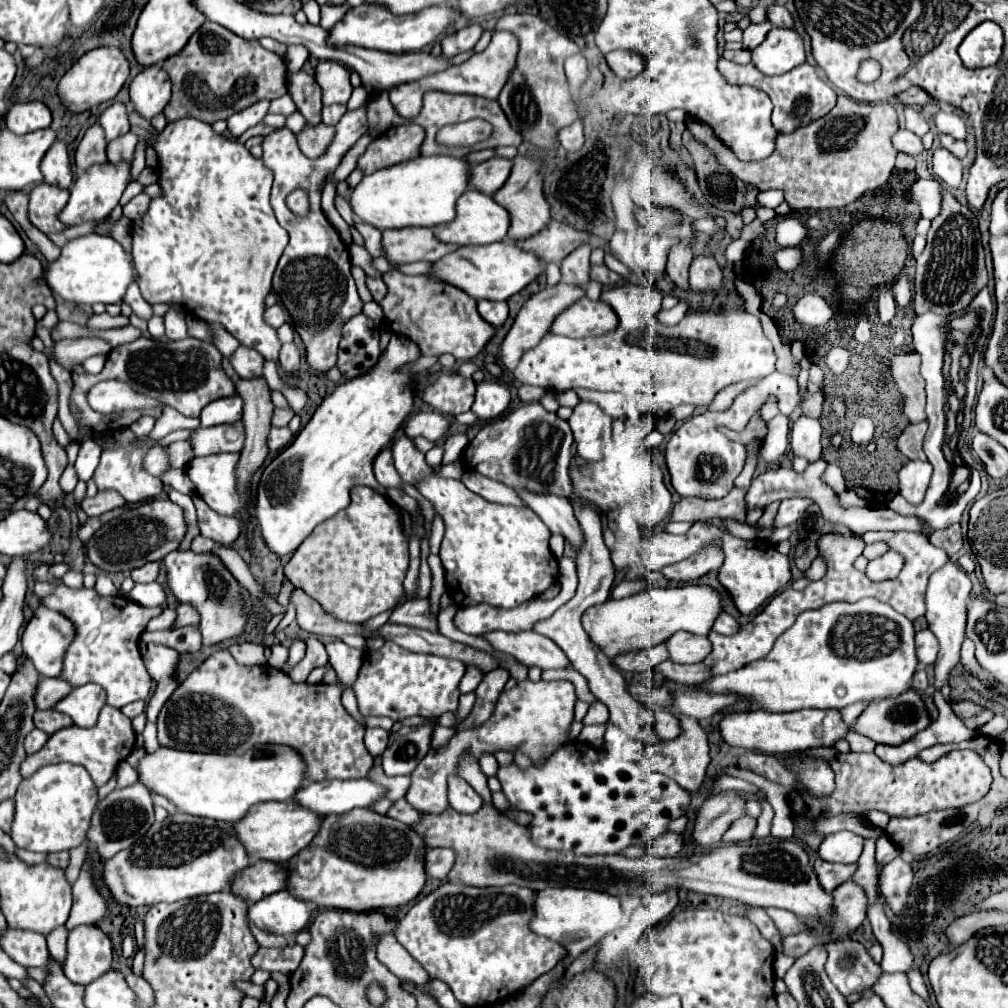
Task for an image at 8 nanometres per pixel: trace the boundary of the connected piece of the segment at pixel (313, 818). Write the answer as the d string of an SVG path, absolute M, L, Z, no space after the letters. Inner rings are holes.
M268 801L262 805L254 805L254 809L250 809L250 815L246 815L246 819L238 821L236 825L238 835L242 837L242 845L246 845L246 853L250 853L252 861L270 859L286 863L312 843L312 839L320 831L322 819L324 819L322 815L298 805L296 801L284 801L284 803Z

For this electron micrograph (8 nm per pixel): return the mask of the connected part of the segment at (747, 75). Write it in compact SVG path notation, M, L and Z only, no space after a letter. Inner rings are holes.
M724 57L718 59L718 71L722 73L722 77L732 83L732 85L754 85L762 91L766 91L774 103L774 111L772 111L772 123L778 129L778 133L792 133L798 127L804 127L820 117L824 117L830 109L834 109L836 105L836 91L818 77L818 73L814 71L812 65L804 63L800 67L794 67L792 71L788 71L786 75L764 75L758 69L754 69L754 65L736 65L732 61L726 61Z

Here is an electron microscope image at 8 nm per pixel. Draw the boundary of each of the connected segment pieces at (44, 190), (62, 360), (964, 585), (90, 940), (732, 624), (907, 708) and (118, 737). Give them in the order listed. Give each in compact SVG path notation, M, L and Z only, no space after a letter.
M40 183L30 189L28 203L28 219L42 233L62 231L64 225L56 219L56 215L64 209L70 193L66 189L58 189L48 183Z
M60 339L54 341L54 347L50 349L50 357L62 365L66 371L72 373L74 367L82 365L84 359L92 355L106 355L110 353L110 345L102 339Z
M952 559L930 577L928 591L926 591L926 619L928 619L928 629L940 641L940 653L934 663L934 671L936 671L934 687L936 689L948 683L948 673L960 661L960 647L964 641L964 627L966 627L966 603L970 599L970 591L972 591L972 583L968 575Z
M82 925L68 935L64 975L78 985L88 985L112 969L112 943L98 929Z
M722 613L722 615L720 615L716 621L714 621L712 631L720 633L720 635L736 635L736 633L740 631L740 623L738 623L738 621L736 621L732 615Z
M912 689L912 691L906 691L898 697L890 697L890 699L884 699L880 703L872 703L870 707L866 707L866 711L856 719L856 725L852 727L852 731L870 737L876 743L902 745L904 741L912 739L916 733L926 729L930 723L932 723L930 707L922 699L922 695Z
M104 707L98 715L98 721L94 727L76 727L76 725L70 725L66 729L60 729L56 731L54 735L50 735L50 739L46 741L46 745L34 753L34 755L28 755L22 765L20 765L20 775L22 777L30 777L34 771L38 771L40 767L44 765L50 765L50 763L60 763L60 761L68 761L68 763L76 763L76 765L84 765L90 775L92 775L92 781L96 787L102 787L106 785L110 779L112 779L112 773L116 769L116 765L120 761L124 761L130 751L134 749L136 745L136 733L132 729L132 723L130 719L120 711L120 709L114 709L114 707Z

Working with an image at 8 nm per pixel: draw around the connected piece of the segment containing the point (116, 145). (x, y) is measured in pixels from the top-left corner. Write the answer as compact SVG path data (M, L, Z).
M132 131L126 133L126 137L118 137L118 141L108 143L108 161L112 165L132 163L136 145L138 145L138 137Z

